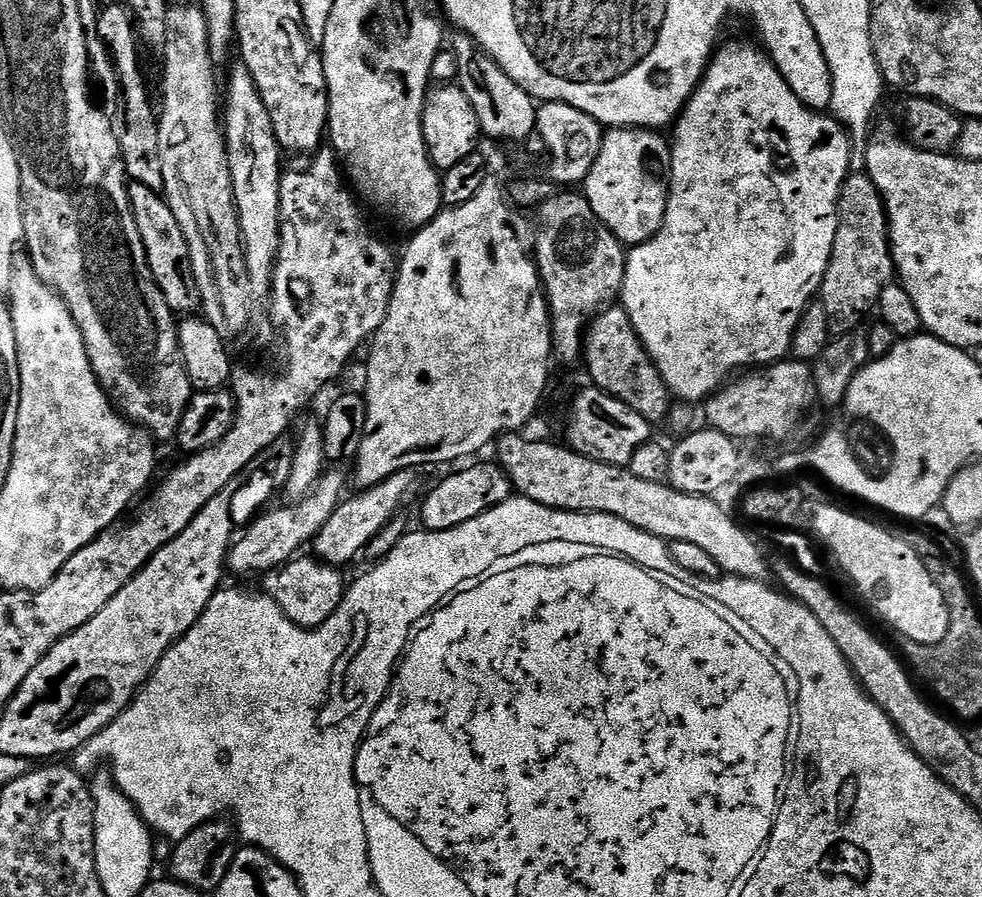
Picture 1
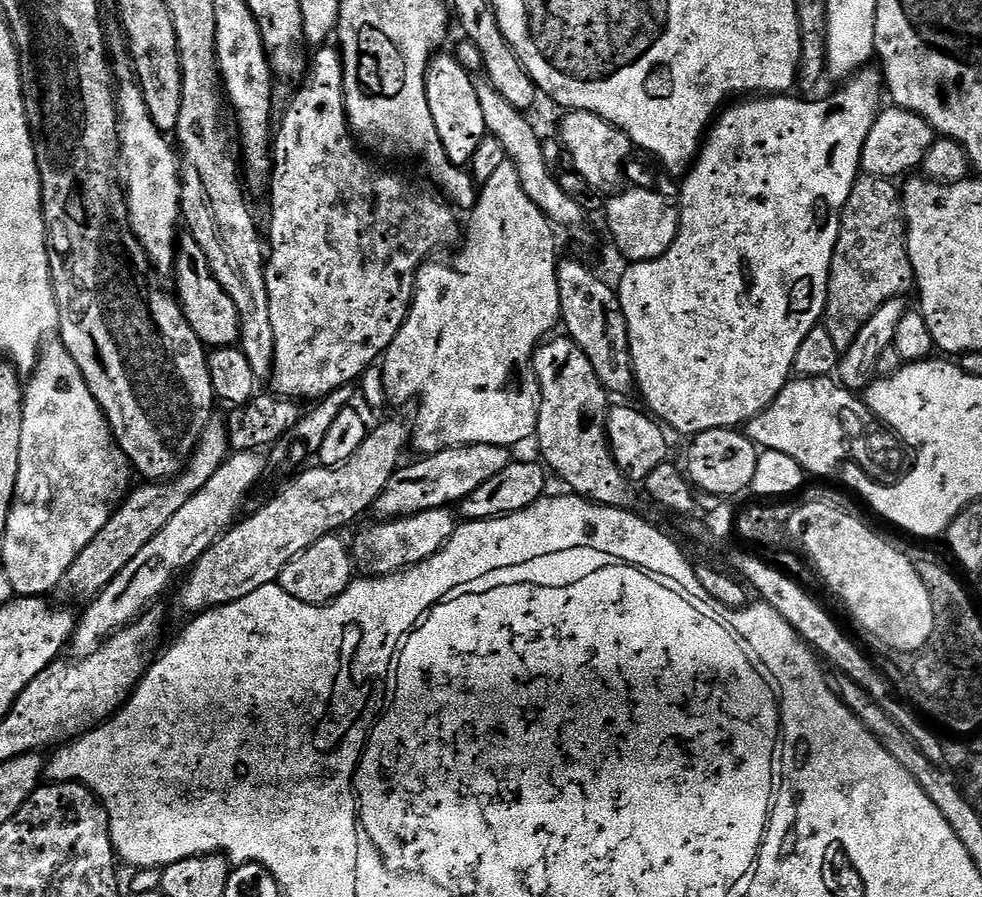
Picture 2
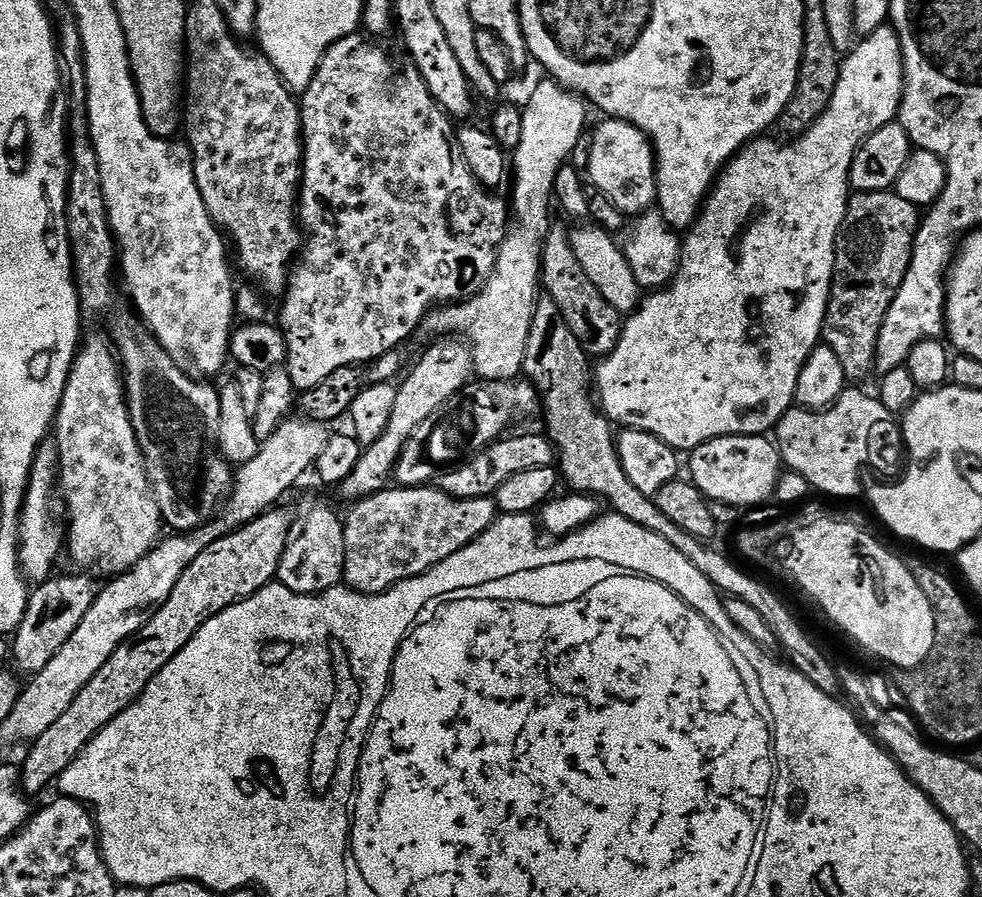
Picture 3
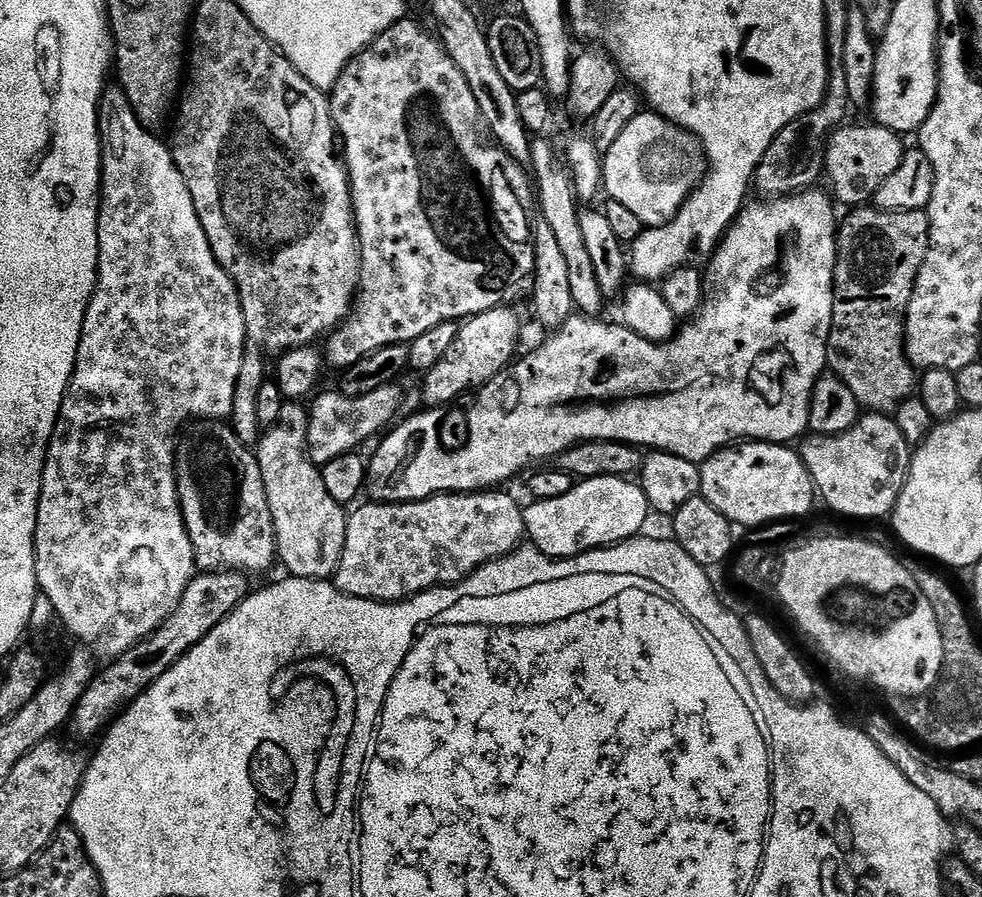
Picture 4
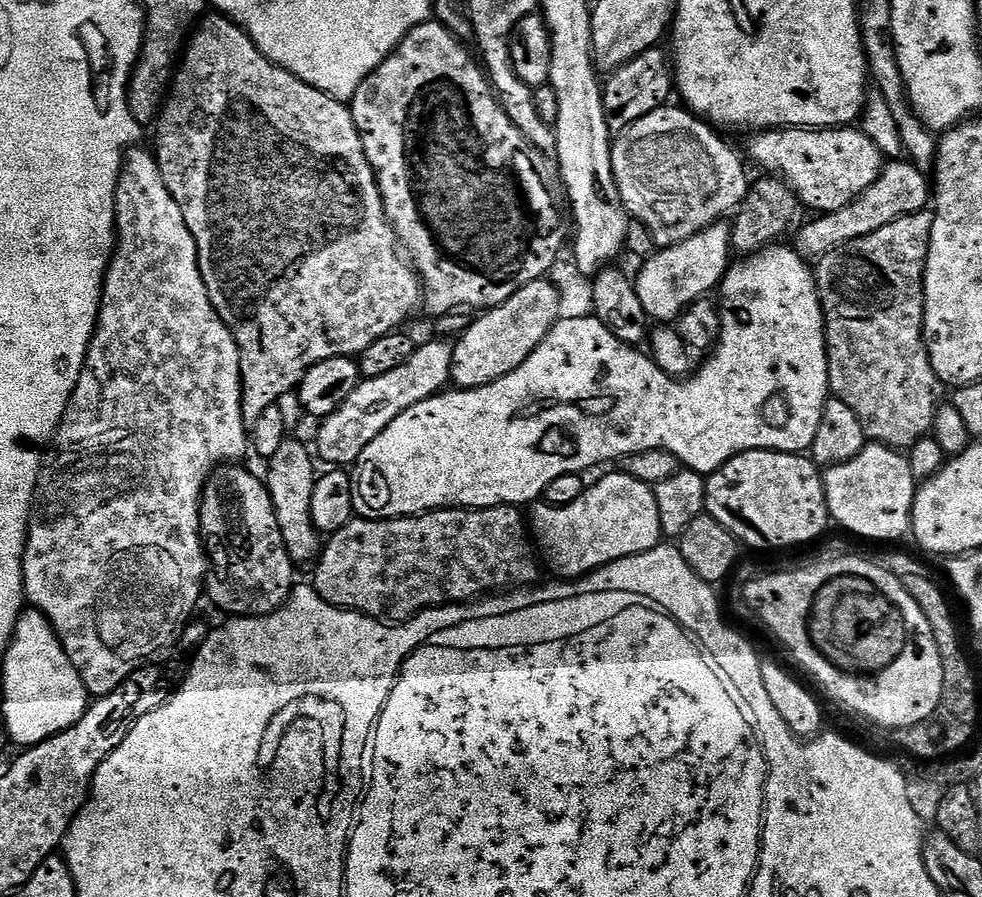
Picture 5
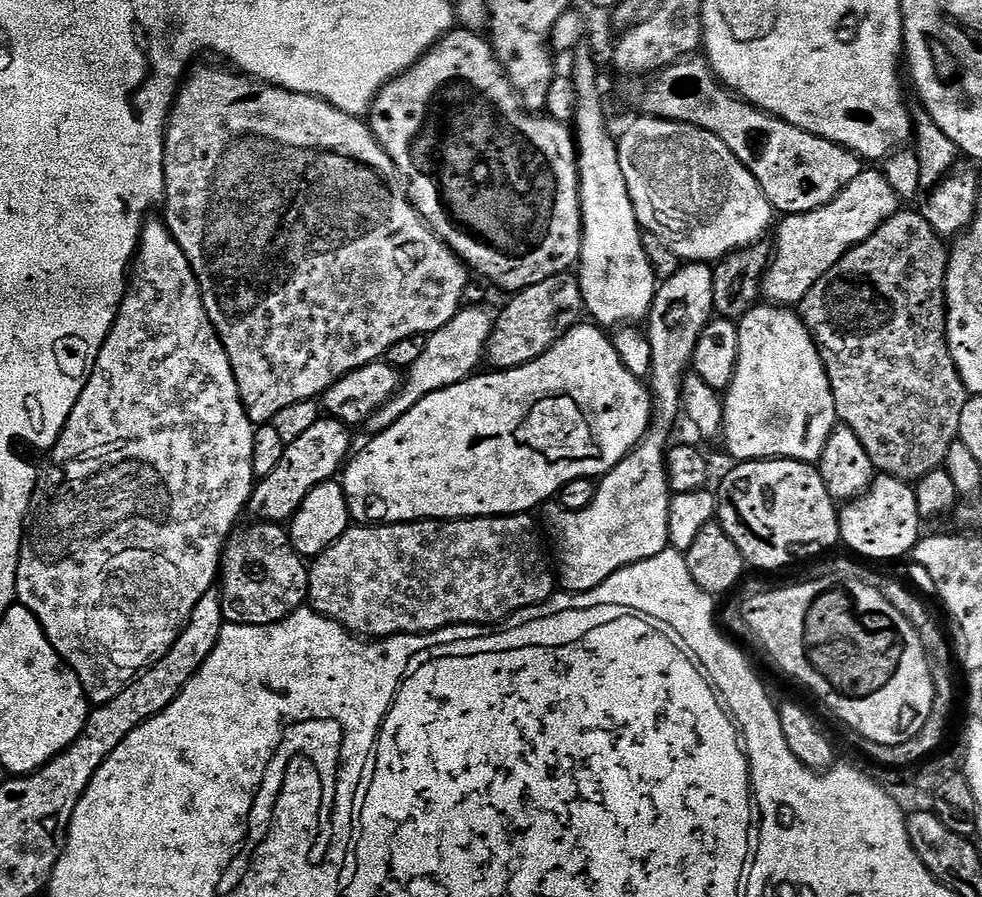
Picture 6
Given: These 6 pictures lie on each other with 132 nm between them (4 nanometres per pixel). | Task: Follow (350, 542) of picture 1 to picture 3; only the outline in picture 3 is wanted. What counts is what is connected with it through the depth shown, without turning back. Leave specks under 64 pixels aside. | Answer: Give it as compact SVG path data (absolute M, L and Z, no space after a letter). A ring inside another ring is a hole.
M509 435L486 448L479 449L475 453L476 457L469 464L460 464L457 468L450 469L445 476L443 473L439 477L438 487L454 498L495 497L496 491L502 486L502 482L506 482L506 478L514 478L514 474L522 474L522 470L550 468L557 463L556 445L548 439L547 435L539 435Z

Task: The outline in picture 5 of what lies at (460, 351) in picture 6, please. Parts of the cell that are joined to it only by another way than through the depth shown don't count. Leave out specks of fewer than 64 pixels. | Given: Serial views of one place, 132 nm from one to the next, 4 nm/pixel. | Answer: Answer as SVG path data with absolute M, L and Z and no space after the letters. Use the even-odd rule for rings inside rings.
M432 340L429 344L421 343L415 354L406 358L406 362L402 362L402 366L398 366L398 370L390 370L390 374L378 374L378 378L361 379L354 394L350 394L350 398L346 398L344 405L338 410L334 410L334 414L323 417L319 421L320 429L316 432L317 449L315 448L318 456L318 451L320 451L321 458L328 463L328 466L355 465L362 450L366 450L366 446L370 446L370 442L374 442L374 438L378 438L378 434L382 434L382 430L386 430L386 426L390 426L390 422L394 422L394 418L398 418L398 414L410 410L410 406L414 406L426 398L445 391L446 385L452 378L452 347L451 343L444 340Z

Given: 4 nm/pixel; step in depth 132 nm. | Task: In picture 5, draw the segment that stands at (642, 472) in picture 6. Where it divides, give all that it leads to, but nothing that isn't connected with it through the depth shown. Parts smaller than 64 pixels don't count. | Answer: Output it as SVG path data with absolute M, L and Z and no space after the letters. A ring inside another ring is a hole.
M728 222L711 224L706 230L686 238L686 242L675 244L669 248L662 248L652 252L639 266L640 273L634 276L638 298L641 299L644 312L649 321L660 326L668 326L679 321L680 315L696 300L703 300L709 295L708 291L719 289L720 282L730 267L728 255L733 255L732 225ZM613 470L597 484L589 483L584 495L574 498L574 502L559 506L540 502L532 510L530 532L535 547L543 563L547 567L549 564L564 582L588 576L616 560L642 554L662 540L653 485L638 482L638 478L619 470Z

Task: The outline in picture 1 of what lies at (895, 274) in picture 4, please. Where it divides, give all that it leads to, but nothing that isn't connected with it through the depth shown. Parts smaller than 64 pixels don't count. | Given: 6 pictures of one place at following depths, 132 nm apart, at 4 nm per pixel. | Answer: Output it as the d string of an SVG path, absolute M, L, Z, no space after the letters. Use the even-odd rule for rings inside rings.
M867 171L851 173L842 182L838 210L840 217L832 257L824 279L818 285L818 296L828 315L828 330L833 337L861 327L865 323L864 315L879 305L882 290L894 280L888 211L884 208L878 186L874 186Z

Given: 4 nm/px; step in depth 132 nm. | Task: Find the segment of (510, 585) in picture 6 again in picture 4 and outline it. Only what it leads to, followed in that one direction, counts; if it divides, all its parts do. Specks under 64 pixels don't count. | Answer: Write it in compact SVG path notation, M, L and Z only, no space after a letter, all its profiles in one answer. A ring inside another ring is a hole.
M504 490L471 494L446 492L425 500L406 500L403 504L364 502L353 507L347 518L346 544L342 546L340 565L334 577L336 589L343 596L378 604L399 604L401 600L428 592L431 588L449 588L462 582L471 572L477 572L483 564L509 556L521 547L526 536L524 508Z

